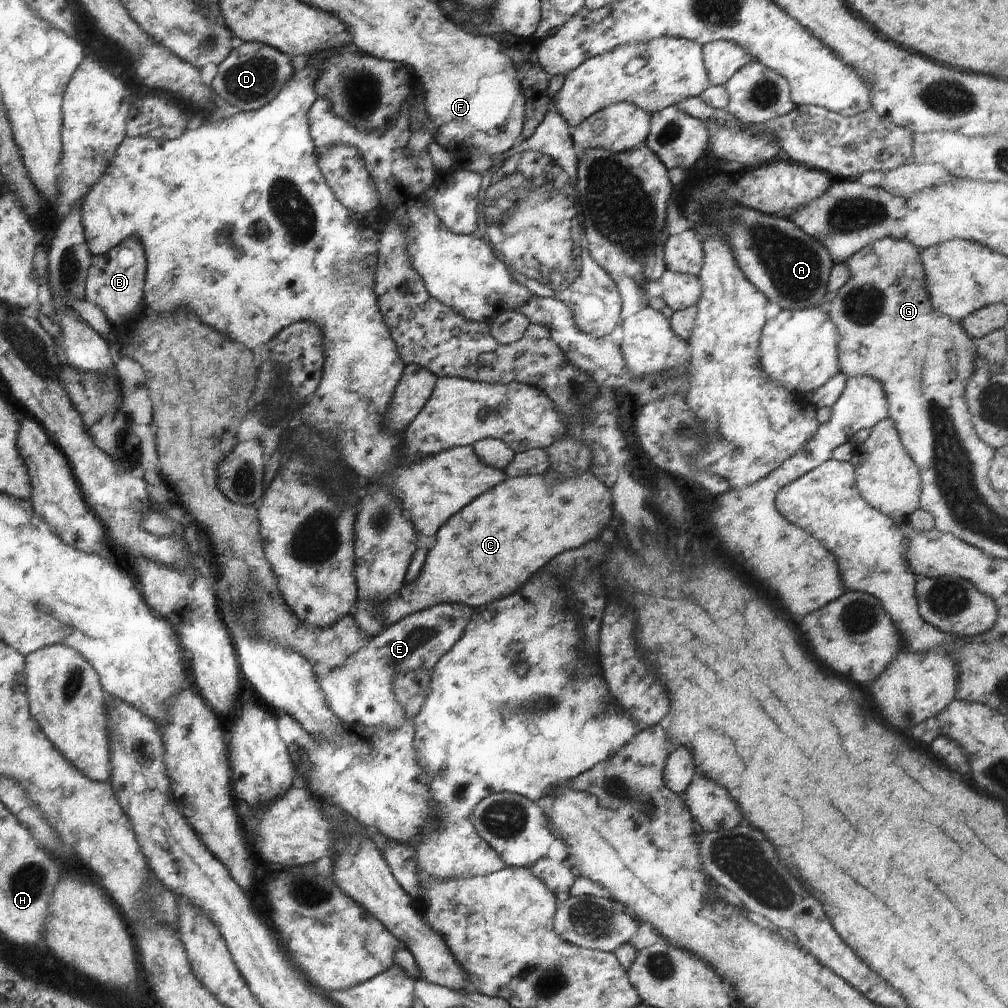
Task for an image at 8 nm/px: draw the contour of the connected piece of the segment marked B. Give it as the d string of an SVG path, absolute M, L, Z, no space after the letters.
M133 237L120 240L100 255L92 255L84 280L84 299L95 304L109 323L131 322L144 308L141 286L145 274L145 257L140 242Z

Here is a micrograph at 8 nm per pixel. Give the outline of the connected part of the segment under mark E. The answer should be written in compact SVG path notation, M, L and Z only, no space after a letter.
M441 603L389 625L383 632L369 638L369 642L350 656L341 668L328 672L316 670L316 681L324 694L326 705L344 723L399 728L405 718L390 689L392 678L398 672L403 674L420 668L431 670L439 658L461 638L466 622L458 604Z

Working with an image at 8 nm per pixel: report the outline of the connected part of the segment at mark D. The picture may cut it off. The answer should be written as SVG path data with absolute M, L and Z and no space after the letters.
M247 41L231 49L227 58L216 66L216 73L209 87L213 94L223 98L231 106L237 106L243 112L256 111L271 102L292 77L294 70L289 61L288 56L273 47Z

